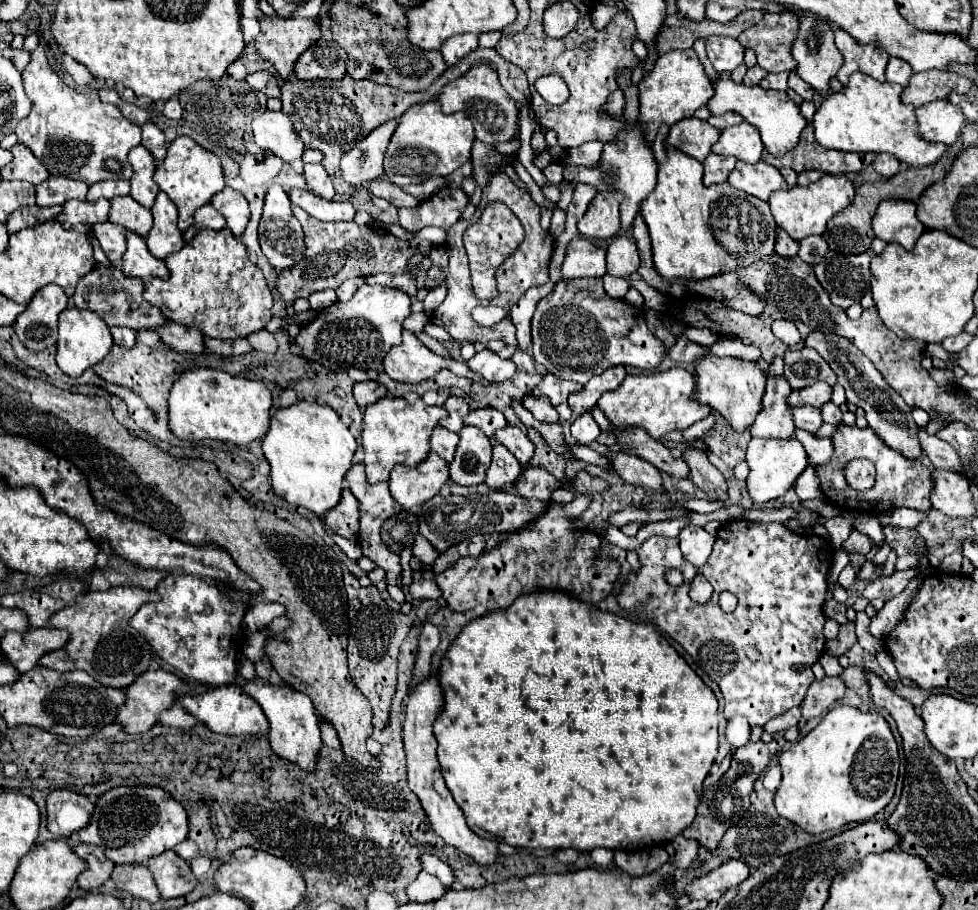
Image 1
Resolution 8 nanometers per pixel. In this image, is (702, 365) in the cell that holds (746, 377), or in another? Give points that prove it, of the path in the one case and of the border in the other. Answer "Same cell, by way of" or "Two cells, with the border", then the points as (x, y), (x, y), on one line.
Same cell, by way of (744, 376)

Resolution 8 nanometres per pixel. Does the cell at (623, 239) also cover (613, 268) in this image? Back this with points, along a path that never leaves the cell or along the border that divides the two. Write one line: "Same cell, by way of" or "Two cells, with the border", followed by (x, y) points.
Same cell, by way of (627, 256)

